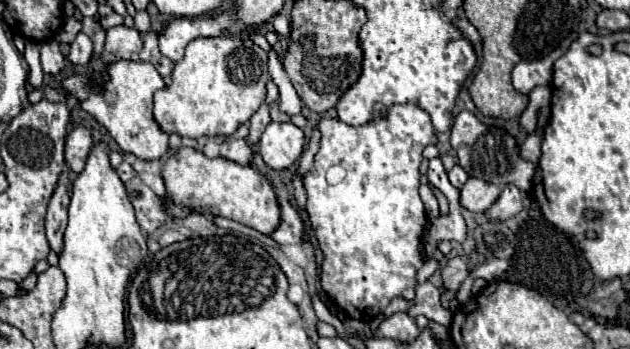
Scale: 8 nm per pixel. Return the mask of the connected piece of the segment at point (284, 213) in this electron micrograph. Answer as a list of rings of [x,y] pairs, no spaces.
[[[279,200],[279,204],[281,204],[281,226],[271,234],[271,238],[281,246],[303,244],[303,234],[305,234],[303,220],[287,200]]]

